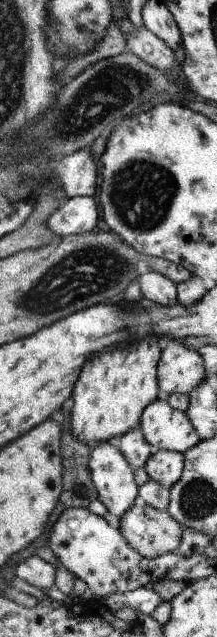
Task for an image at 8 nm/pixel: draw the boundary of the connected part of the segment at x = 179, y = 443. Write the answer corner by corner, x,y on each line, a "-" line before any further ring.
164,397
147,406
140,427
146,441
157,451
185,454
201,440
187,414
171,408

